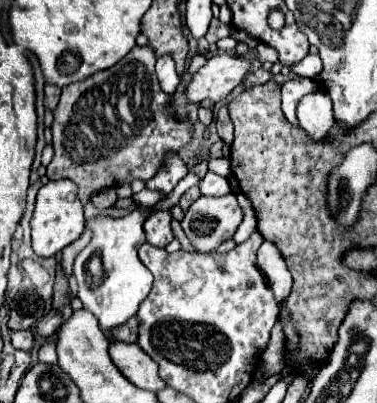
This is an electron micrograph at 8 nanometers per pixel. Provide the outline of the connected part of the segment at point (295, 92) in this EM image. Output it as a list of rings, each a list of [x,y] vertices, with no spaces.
[[[291,78],[287,80],[283,86],[281,86],[281,94],[283,94],[283,114],[287,116],[287,120],[297,126],[297,118],[295,118],[295,108],[297,108],[297,102],[309,94],[309,92],[317,92],[321,90],[317,86],[315,80],[311,78]]]

